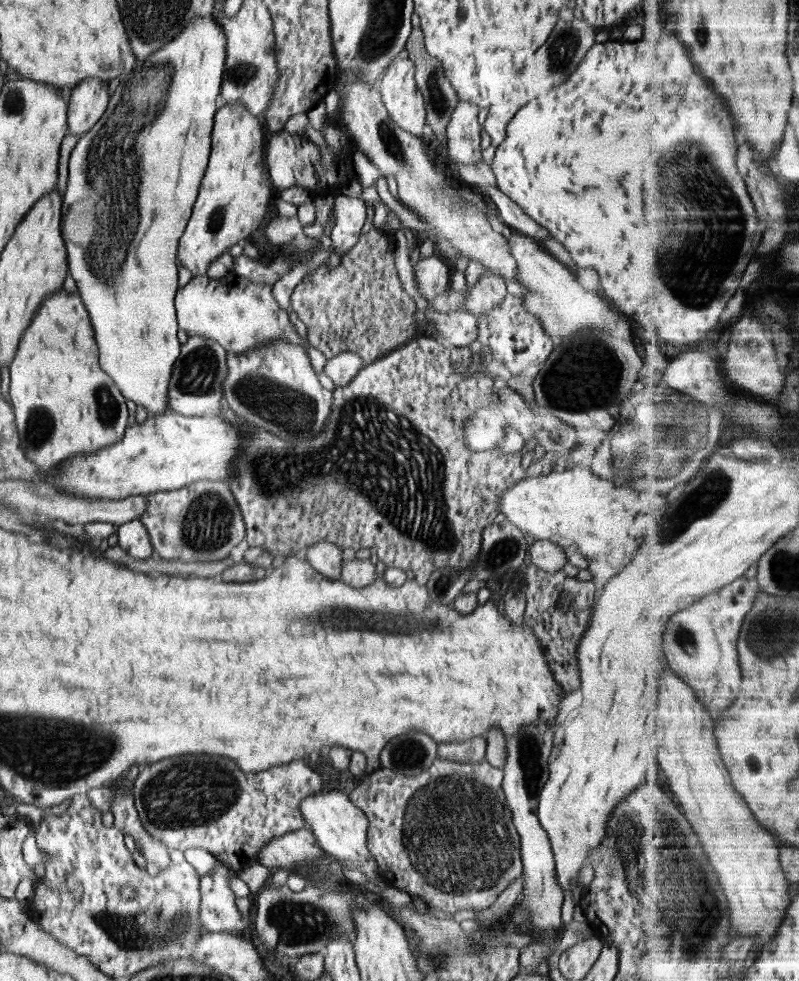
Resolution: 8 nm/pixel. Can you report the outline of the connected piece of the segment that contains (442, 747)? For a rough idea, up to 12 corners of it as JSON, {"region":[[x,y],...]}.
{"region":[[484,736],[437,744],[437,758],[458,763],[485,760]]}

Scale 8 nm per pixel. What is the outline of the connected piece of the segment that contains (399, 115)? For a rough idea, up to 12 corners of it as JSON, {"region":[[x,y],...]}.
{"region":[[396,56],[378,82],[389,117],[420,137],[427,110],[413,60]]}

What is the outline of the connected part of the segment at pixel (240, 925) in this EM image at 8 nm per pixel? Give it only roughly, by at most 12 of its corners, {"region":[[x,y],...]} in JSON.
{"region":[[218,860],[201,876],[198,922],[203,931],[243,935],[244,921]]}

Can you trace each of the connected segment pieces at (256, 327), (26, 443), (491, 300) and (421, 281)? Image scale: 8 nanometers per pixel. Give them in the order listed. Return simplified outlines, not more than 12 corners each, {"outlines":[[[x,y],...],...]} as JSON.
{"outlines":[[[230,272],[178,288],[187,335],[246,354],[285,340],[307,349],[272,285]],[[78,291],[43,300],[9,362],[42,476],[127,432]],[[486,272],[470,289],[464,309],[488,314],[507,295],[503,274]],[[413,256],[419,292],[428,301],[450,289],[438,257]]]}

